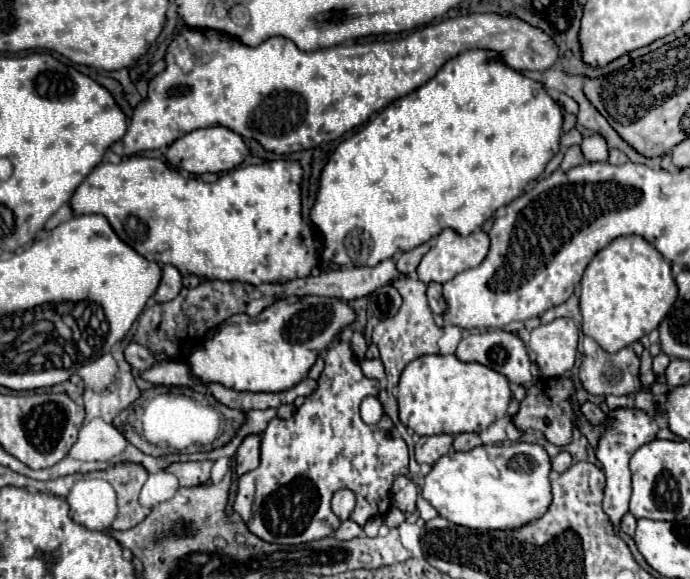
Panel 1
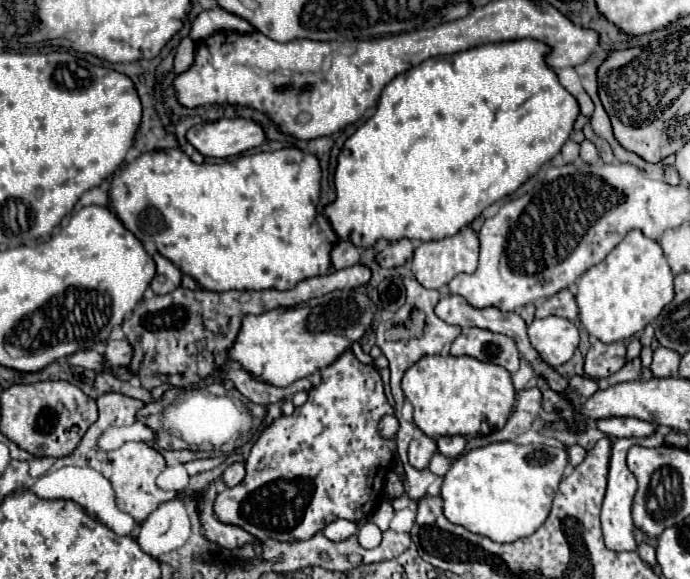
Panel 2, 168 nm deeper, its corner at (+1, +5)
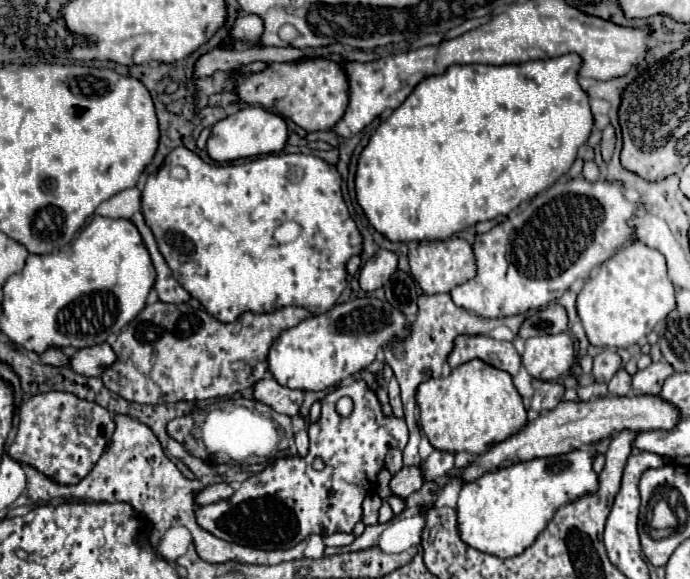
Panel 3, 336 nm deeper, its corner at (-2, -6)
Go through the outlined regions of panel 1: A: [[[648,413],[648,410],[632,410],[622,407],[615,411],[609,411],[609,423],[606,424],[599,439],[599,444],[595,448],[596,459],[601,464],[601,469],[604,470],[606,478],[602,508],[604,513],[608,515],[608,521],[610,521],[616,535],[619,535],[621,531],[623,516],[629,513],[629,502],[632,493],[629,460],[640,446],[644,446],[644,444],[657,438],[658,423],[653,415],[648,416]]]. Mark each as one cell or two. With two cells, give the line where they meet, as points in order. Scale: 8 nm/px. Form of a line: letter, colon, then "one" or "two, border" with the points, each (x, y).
A: one

